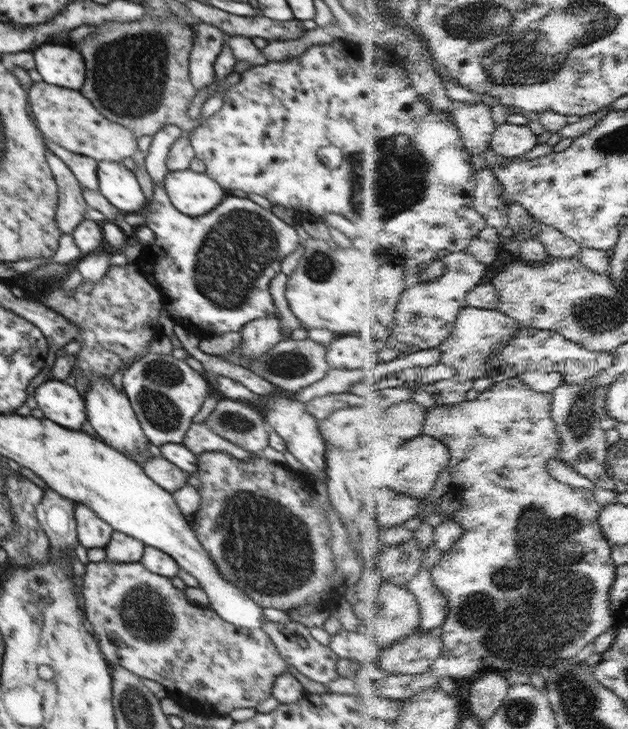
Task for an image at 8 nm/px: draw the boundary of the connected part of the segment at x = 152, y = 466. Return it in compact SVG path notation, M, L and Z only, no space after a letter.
M163 457L148 459L143 468L148 478L168 492L176 492L187 483L188 474Z

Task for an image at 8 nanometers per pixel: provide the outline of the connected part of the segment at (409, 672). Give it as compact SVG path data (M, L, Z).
M418 627L408 639L396 641L388 650L383 650L380 664L399 676L426 675L444 654L444 646L442 628L422 631Z

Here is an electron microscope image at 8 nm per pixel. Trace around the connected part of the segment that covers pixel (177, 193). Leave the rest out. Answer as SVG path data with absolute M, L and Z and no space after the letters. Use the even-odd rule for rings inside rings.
M189 168L181 171L168 171L163 185L171 203L182 214L188 216L200 216L214 210L229 193L220 184L211 180L205 172L199 174Z

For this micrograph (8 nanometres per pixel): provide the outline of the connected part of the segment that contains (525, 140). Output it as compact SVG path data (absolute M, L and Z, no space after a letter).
M504 123L497 127L492 147L506 157L515 158L538 146L538 135L527 125Z

